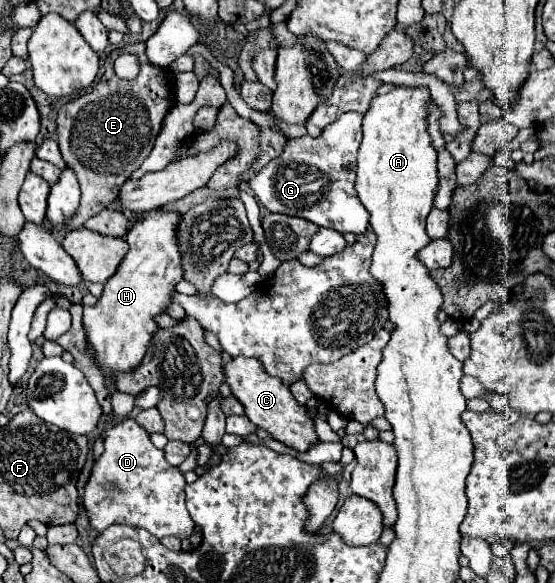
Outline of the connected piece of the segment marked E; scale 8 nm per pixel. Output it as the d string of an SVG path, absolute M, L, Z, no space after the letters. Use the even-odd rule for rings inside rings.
M145 43L117 47L107 55L105 75L93 87L93 91L65 103L59 109L57 143L67 167L77 175L77 181L83 187L81 207L67 225L67 233L71 229L83 227L91 215L115 201L119 197L119 187L149 157L161 131L161 123L175 105L175 89L169 89L169 85L161 81L165 73L169 73L169 69L157 69L155 65L149 65L149 59L145 57ZM121 53L133 53L139 57L141 75L137 79L125 81L115 75L113 63Z

